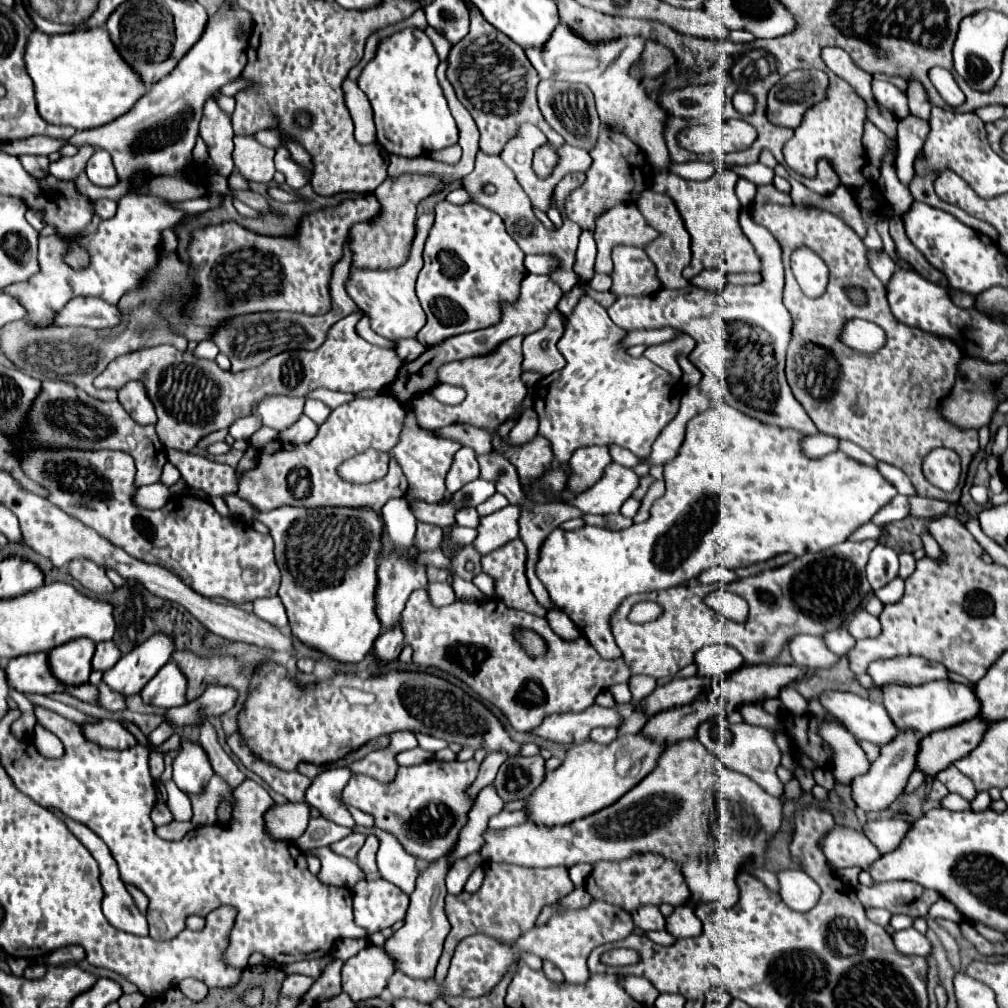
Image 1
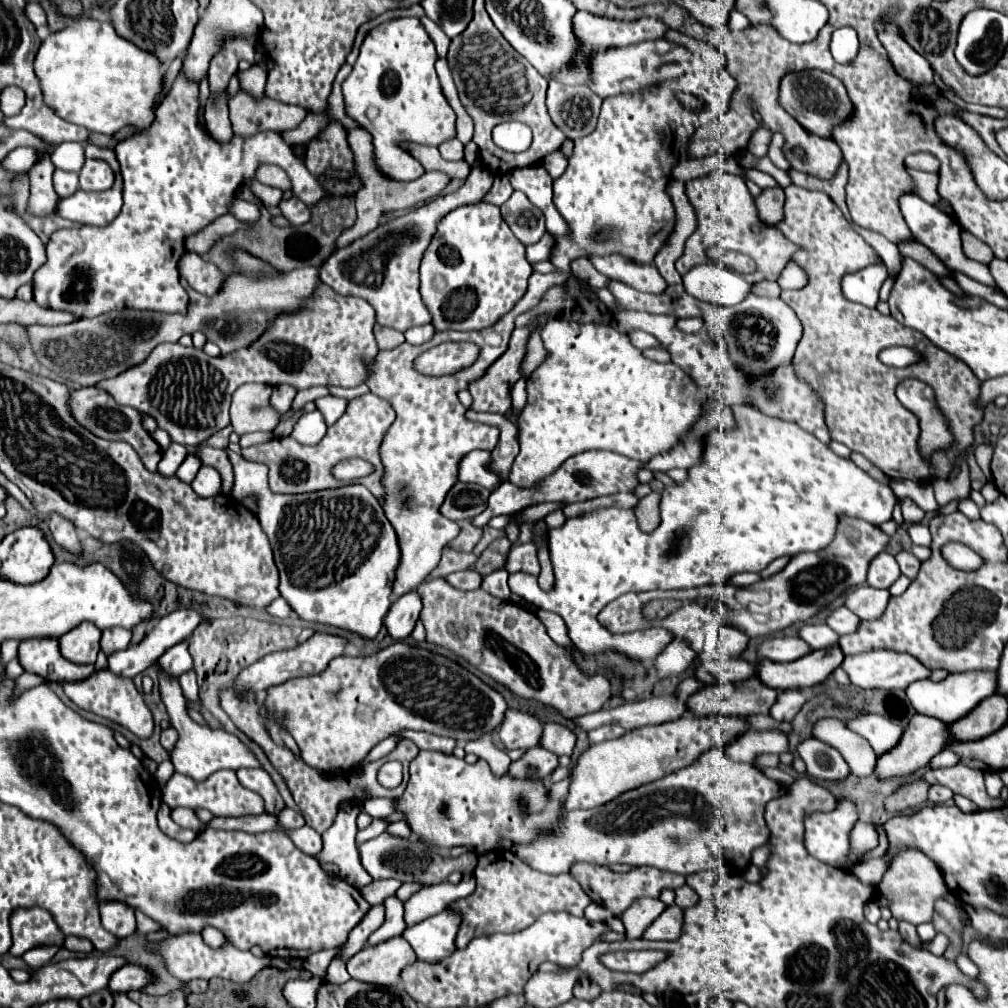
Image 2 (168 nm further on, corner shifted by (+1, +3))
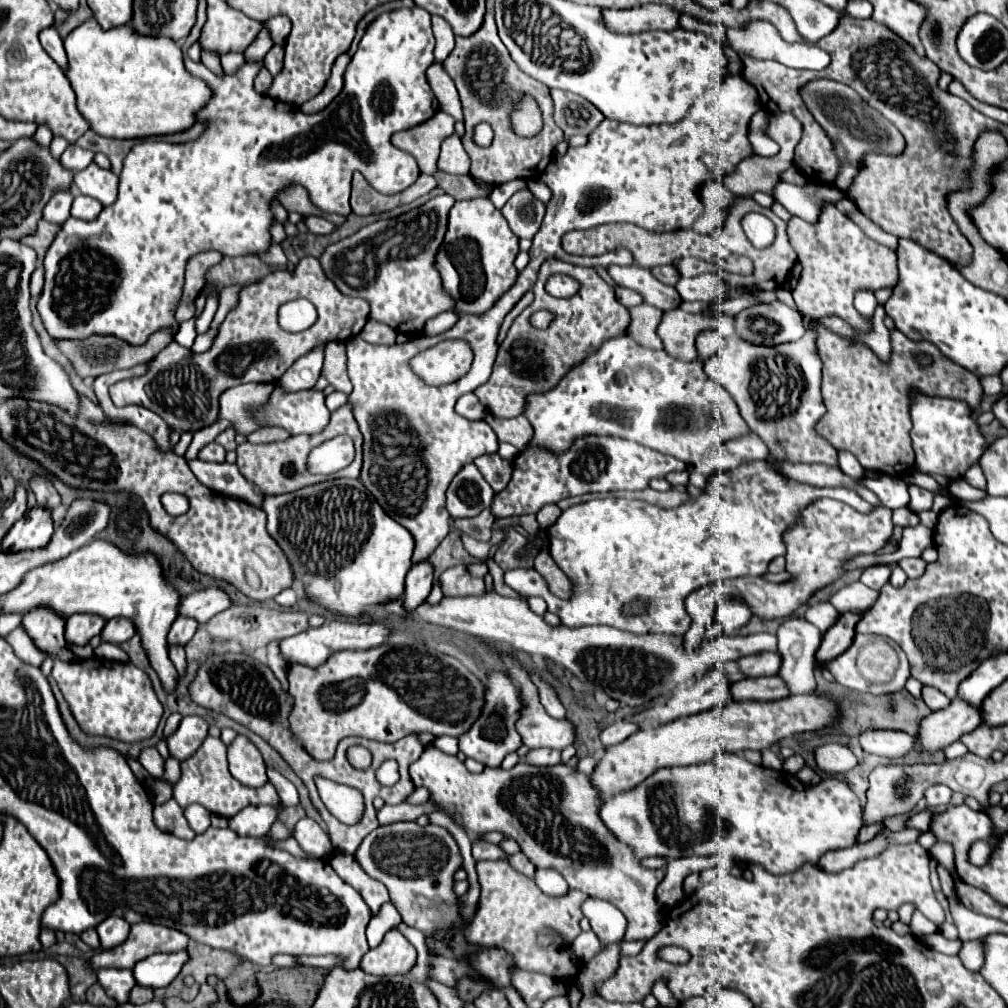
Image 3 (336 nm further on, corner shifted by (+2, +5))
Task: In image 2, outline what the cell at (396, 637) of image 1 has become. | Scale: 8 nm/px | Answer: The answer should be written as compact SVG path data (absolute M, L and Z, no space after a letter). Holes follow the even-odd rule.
M409 592L409 594L403 594L401 598L395 598L383 624L389 632L389 636L393 640L405 640L413 628L415 628L415 622L419 618L419 596L417 592Z

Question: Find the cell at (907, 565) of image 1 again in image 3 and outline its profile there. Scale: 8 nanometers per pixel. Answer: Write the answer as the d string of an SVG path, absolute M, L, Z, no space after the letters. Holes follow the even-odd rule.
M904 558L902 562L898 562L898 566L908 574L908 578L920 578L924 574L926 562L922 558Z

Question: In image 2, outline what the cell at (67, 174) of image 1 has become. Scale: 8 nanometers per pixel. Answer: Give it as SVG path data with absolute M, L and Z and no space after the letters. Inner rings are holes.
M55 168L53 172L53 186L59 198L67 198L79 190L79 176L75 172L65 172Z

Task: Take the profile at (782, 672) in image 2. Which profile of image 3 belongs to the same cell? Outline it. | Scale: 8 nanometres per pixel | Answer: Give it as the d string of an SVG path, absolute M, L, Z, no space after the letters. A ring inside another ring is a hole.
M844 612L844 614L840 614L838 622L824 634L824 640L822 640L820 648L818 648L816 660L818 662L828 662L830 658L844 652L854 640L854 634L856 634L854 628L856 628L860 618L862 618L860 612Z

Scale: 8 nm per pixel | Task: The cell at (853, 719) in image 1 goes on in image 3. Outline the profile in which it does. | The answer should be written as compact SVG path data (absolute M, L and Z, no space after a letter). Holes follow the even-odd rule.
M868 730L860 736L860 746L866 754L876 754L884 758L902 758L918 746L918 740L906 732Z

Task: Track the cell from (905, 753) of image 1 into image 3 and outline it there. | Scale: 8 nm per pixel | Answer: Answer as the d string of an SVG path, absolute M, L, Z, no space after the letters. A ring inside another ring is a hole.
M954 698L948 708L932 712L920 722L920 744L922 750L942 750L956 742L962 734L976 730L984 722L982 710L968 704L962 698Z

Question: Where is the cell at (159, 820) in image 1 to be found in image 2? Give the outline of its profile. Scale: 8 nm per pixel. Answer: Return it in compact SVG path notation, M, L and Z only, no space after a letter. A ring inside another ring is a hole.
M173 808L171 810L171 818L173 822L177 822L179 826L187 826L187 828L195 828L197 832L201 832L205 828L203 822L197 820L195 812L191 808Z

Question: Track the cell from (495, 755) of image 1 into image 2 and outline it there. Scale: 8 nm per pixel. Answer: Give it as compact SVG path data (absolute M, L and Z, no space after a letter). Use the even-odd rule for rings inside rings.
M507 710L505 720L499 728L499 740L505 744L505 750L513 748L529 750L539 744L541 732L543 724L535 716L517 710Z

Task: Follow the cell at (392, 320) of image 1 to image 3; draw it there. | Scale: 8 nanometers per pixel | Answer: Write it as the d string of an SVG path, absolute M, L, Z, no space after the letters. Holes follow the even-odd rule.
M448 194L436 196L420 208L398 218L378 220L358 230L358 234L328 246L320 256L326 276L342 294L366 300L372 320L408 336L420 336L430 318L454 308L454 300L444 292L442 278L434 266L446 234L448 210L454 202Z

